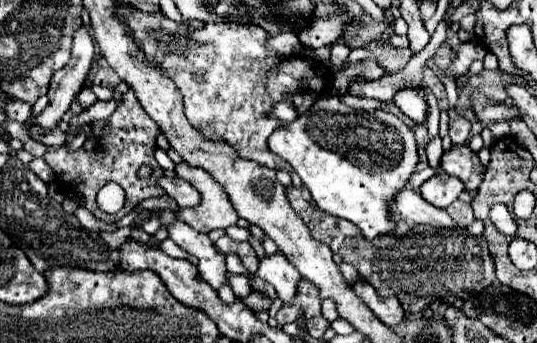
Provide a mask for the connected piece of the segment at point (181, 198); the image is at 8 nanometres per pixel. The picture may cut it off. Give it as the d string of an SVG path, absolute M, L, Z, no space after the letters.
M161 177L159 185L165 189L165 193L167 193L171 199L175 199L175 201L179 203L179 207L195 207L195 205L199 205L199 201L201 201L199 191L197 191L191 183L183 181L183 179L179 179L179 177L175 177L175 179Z

